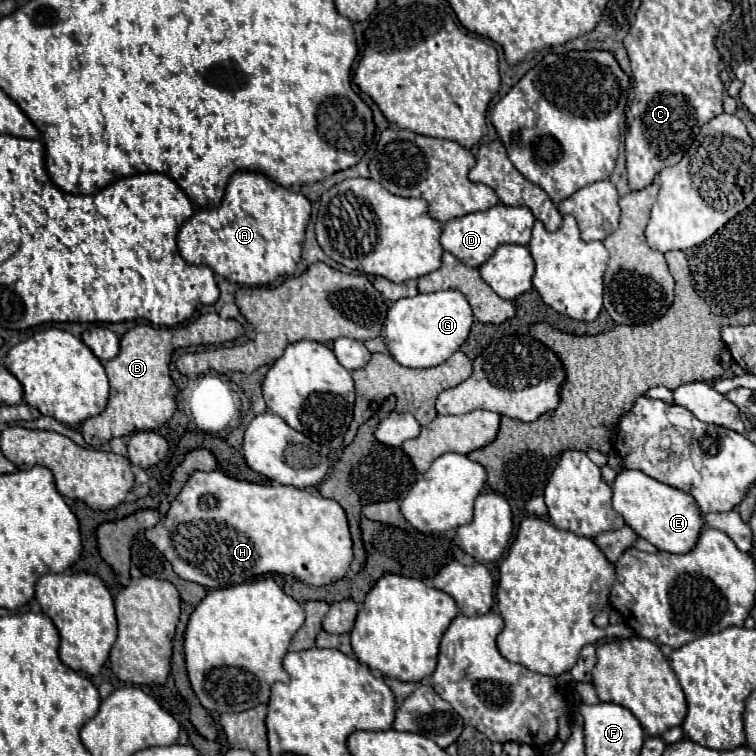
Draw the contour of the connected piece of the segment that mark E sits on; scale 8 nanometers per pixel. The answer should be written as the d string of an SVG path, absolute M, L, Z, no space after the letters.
M640 470L618 472L612 482L612 492L614 510L626 520L626 526L630 526L640 538L646 538L658 550L672 554L686 554L694 548L698 534L704 526L704 518L690 494L666 486Z

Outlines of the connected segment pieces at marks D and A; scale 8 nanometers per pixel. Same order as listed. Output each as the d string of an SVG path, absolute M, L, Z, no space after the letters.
M492 206L486 212L474 212L460 218L454 218L442 226L440 244L444 250L448 250L452 256L456 256L460 262L464 262L470 268L480 268L498 246L504 244L520 244L526 246L530 242L534 216L526 206Z
M238 170L226 186L226 194L222 198L220 208L200 210L190 220L184 222L184 226L178 232L178 250L188 264L210 266L214 272L218 272L230 282L244 286L272 284L272 280L276 280L278 276L286 276L296 270L308 222L310 222L310 202L304 194L276 184L262 172Z

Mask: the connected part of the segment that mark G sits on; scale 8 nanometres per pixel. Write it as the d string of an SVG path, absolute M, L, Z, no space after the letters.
M444 290L416 294L414 298L400 298L388 308L384 322L384 344L400 366L434 368L446 362L460 348L460 344L468 338L472 322L472 308L462 292Z

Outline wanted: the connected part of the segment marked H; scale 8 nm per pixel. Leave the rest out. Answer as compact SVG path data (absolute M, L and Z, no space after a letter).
M192 472L174 498L166 518L146 530L146 538L164 554L182 580L206 588L248 582L260 574L290 574L308 586L326 586L342 580L352 562L352 538L346 514L336 500L284 484L254 484L228 478L222 472Z

